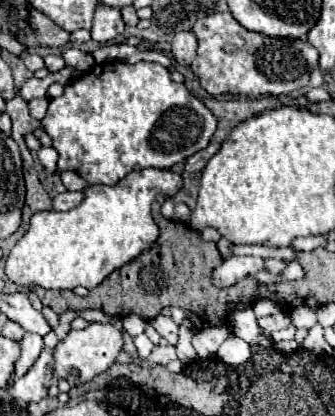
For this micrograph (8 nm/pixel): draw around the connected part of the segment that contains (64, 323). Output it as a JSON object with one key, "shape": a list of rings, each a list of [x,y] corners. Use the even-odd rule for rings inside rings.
{"shape":[[[65,310],[65,314],[59,316],[59,324],[57,324],[57,328],[55,328],[55,334],[57,334],[59,340],[63,340],[63,338],[69,334],[71,322],[73,322],[77,316],[79,316],[77,310]]]}

